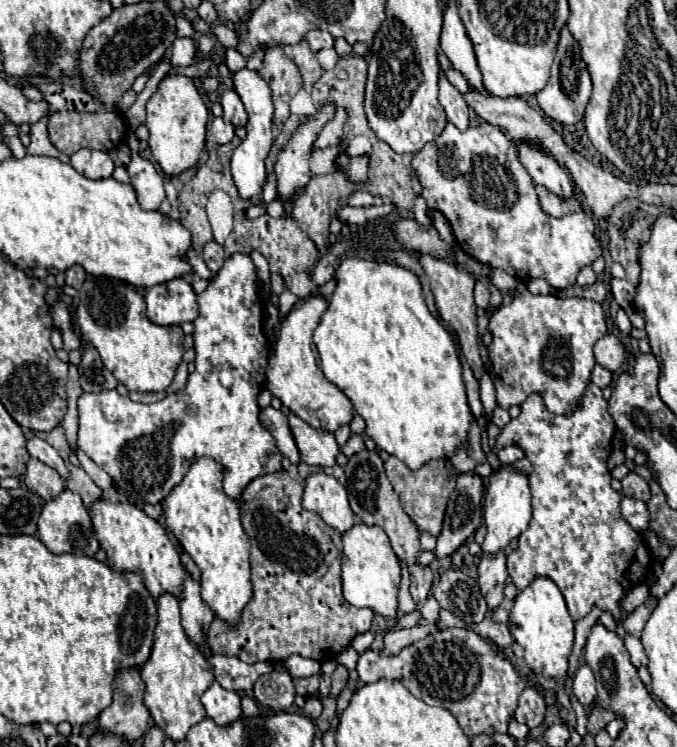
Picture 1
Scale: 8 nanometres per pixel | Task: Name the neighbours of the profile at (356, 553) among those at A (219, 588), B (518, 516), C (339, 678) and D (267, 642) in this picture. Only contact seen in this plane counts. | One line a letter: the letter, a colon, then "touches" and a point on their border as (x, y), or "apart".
A: apart
B: apart
C: apart
D: touches (341, 585)

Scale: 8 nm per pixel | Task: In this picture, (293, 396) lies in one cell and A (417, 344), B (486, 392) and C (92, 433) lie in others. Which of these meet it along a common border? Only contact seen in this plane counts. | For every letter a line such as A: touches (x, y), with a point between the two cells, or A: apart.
A: touches (320, 362)
B: apart
C: touches (267, 365)

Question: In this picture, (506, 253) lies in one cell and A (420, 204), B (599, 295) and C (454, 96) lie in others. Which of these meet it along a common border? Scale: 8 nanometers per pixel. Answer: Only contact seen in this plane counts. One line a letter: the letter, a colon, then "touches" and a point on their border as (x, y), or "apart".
A: touches (424, 198)
B: touches (567, 287)
C: touches (457, 127)

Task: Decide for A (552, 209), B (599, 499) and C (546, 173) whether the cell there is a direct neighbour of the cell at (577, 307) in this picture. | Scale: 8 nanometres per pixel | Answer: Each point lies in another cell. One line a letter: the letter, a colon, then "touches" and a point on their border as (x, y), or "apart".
A: apart
B: touches (549, 409)
C: apart

